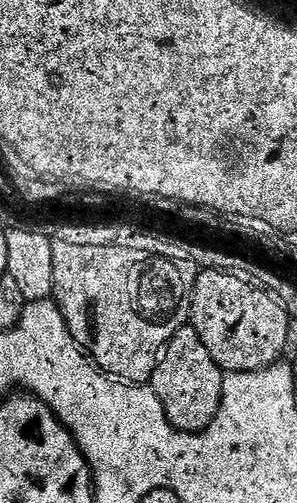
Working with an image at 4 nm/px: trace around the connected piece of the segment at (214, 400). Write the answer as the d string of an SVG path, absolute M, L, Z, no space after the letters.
M185 327L168 340L156 358L150 387L158 395L166 411L166 419L175 429L184 433L200 433L218 415L225 376L218 363L210 359L210 351L206 351L206 343L202 343L198 331Z

